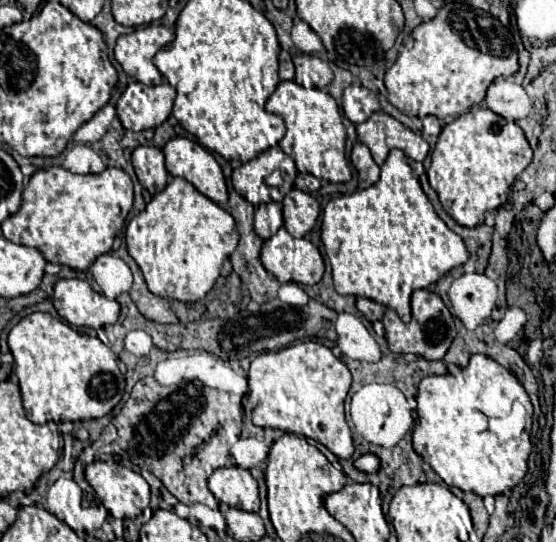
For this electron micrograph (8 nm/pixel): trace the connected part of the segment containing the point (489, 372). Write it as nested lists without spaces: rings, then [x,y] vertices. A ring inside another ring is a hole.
[[[472,355],[466,369],[460,371],[460,375],[428,375],[420,381],[418,387],[418,427],[414,429],[414,451],[436,471],[438,477],[448,487],[458,487],[462,491],[472,491],[480,497],[486,495],[500,495],[508,489],[514,489],[528,471],[528,455],[532,449],[529,432],[524,429],[518,439],[500,439],[500,431],[494,433],[488,427],[490,419],[504,417],[510,413],[528,413],[528,427],[532,426],[533,407],[530,398],[526,395],[522,383],[504,369],[502,365],[494,363],[486,355]]]

